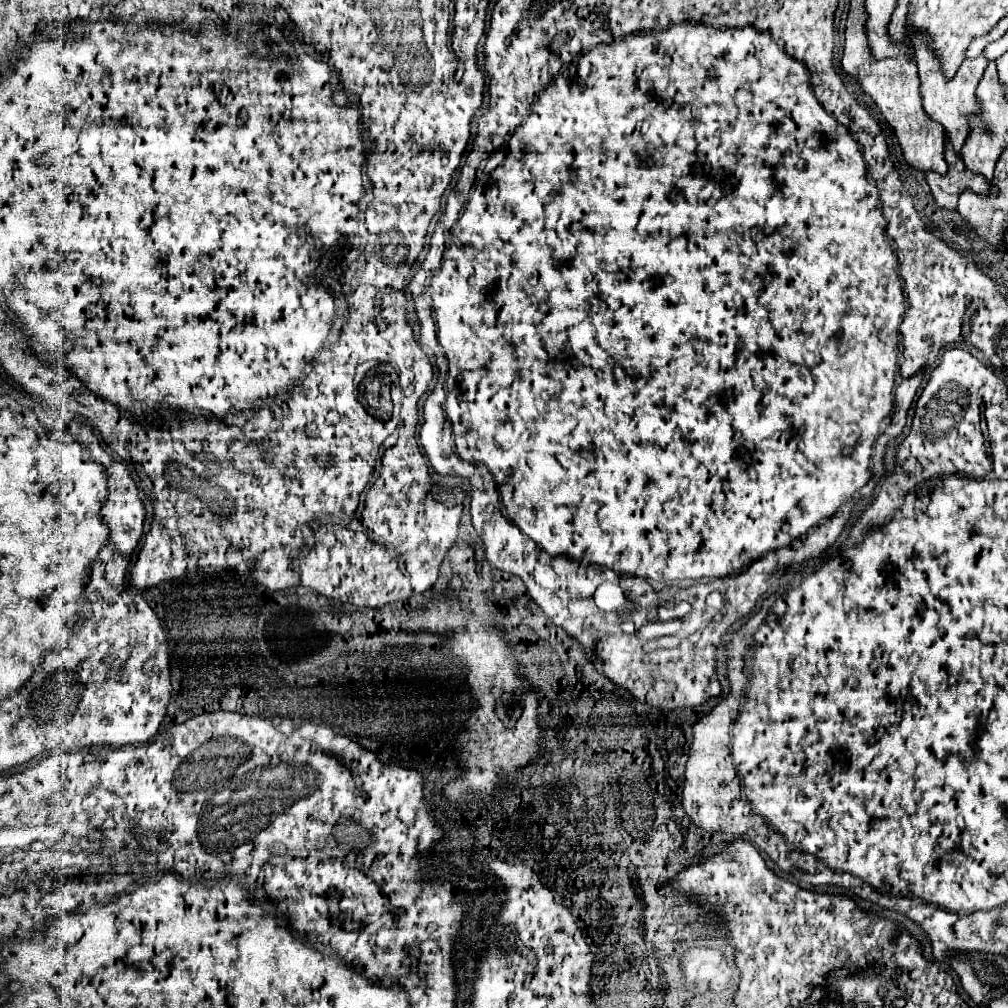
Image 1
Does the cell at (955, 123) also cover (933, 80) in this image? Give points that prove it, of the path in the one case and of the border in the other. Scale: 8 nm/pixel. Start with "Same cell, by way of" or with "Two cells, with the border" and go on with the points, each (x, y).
Same cell, by way of (942, 104)

